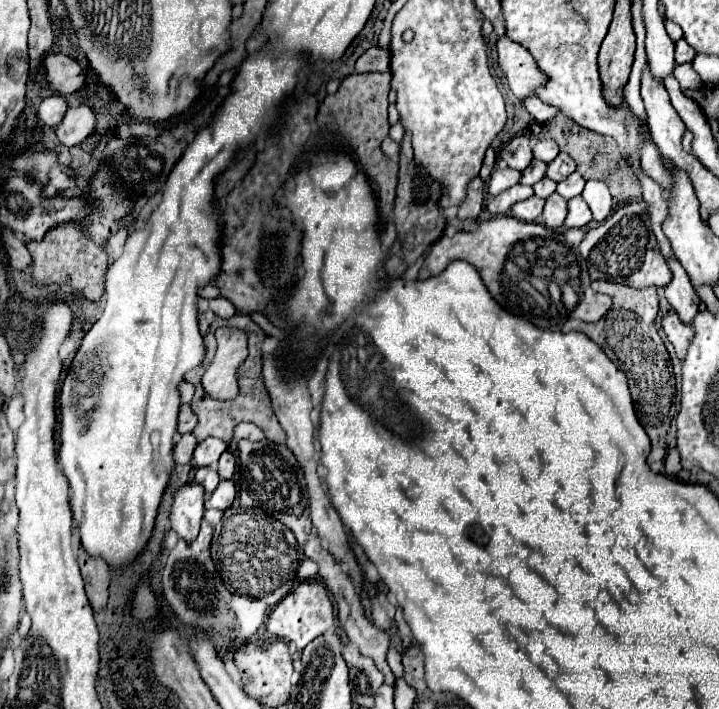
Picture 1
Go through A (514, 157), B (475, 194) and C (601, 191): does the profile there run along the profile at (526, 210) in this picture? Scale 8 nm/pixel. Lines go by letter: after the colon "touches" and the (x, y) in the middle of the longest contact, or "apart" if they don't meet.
A: apart
B: apart
C: apart

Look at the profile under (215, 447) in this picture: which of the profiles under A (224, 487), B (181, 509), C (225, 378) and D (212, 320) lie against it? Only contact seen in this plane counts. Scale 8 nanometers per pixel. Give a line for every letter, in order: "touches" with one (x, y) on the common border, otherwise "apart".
A: apart
B: apart
C: apart
D: touches (214, 437)

